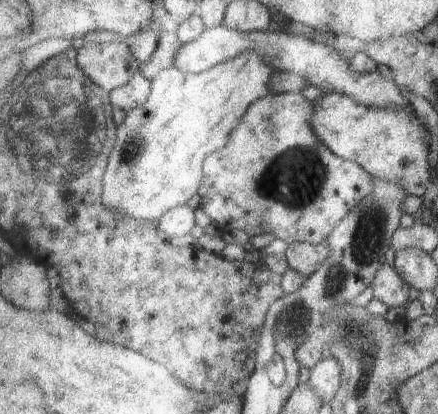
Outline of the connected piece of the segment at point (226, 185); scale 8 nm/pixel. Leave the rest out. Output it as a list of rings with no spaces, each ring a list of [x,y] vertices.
[[[274,92],[272,96],[266,96],[264,100],[258,100],[258,104],[254,104],[254,108],[250,108],[246,120],[242,120],[242,124],[234,130],[234,134],[230,137],[230,142],[221,152],[213,154],[208,159],[205,166],[205,178],[202,181],[199,195],[202,198],[201,207],[212,217],[212,220],[221,231],[229,231],[231,229],[245,230],[251,236],[260,236],[266,234],[272,236],[272,239],[280,238],[293,245],[297,242],[310,242],[318,246],[322,243],[329,243],[334,231],[337,230],[338,224],[350,216],[350,212],[354,212],[354,206],[362,204],[372,192],[374,192],[374,183],[376,177],[362,168],[361,164],[338,156],[332,152],[316,134],[314,134],[314,126],[310,124],[310,116],[314,116],[314,100],[306,100],[306,96],[278,96],[278,92]]]

